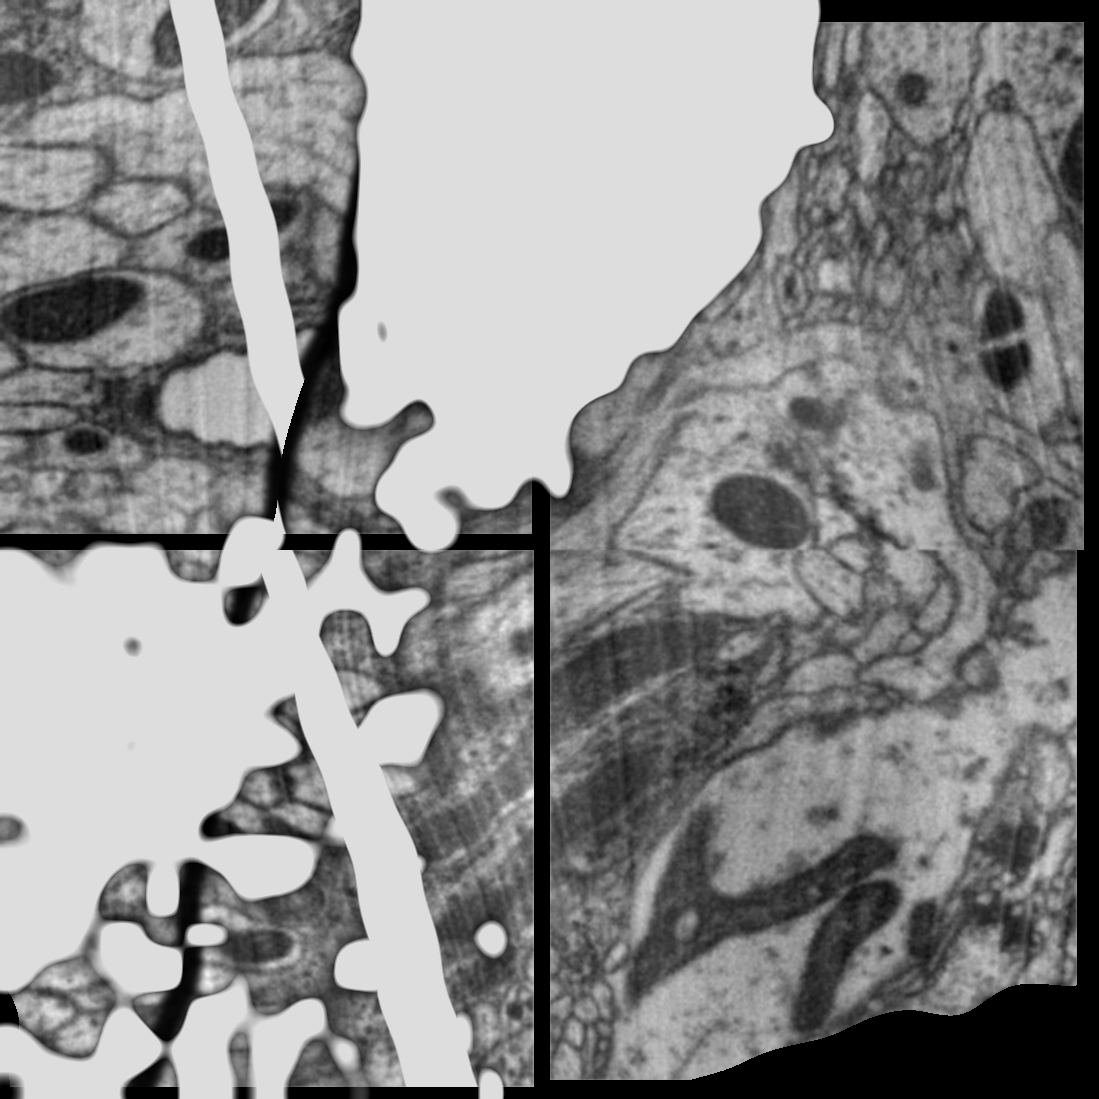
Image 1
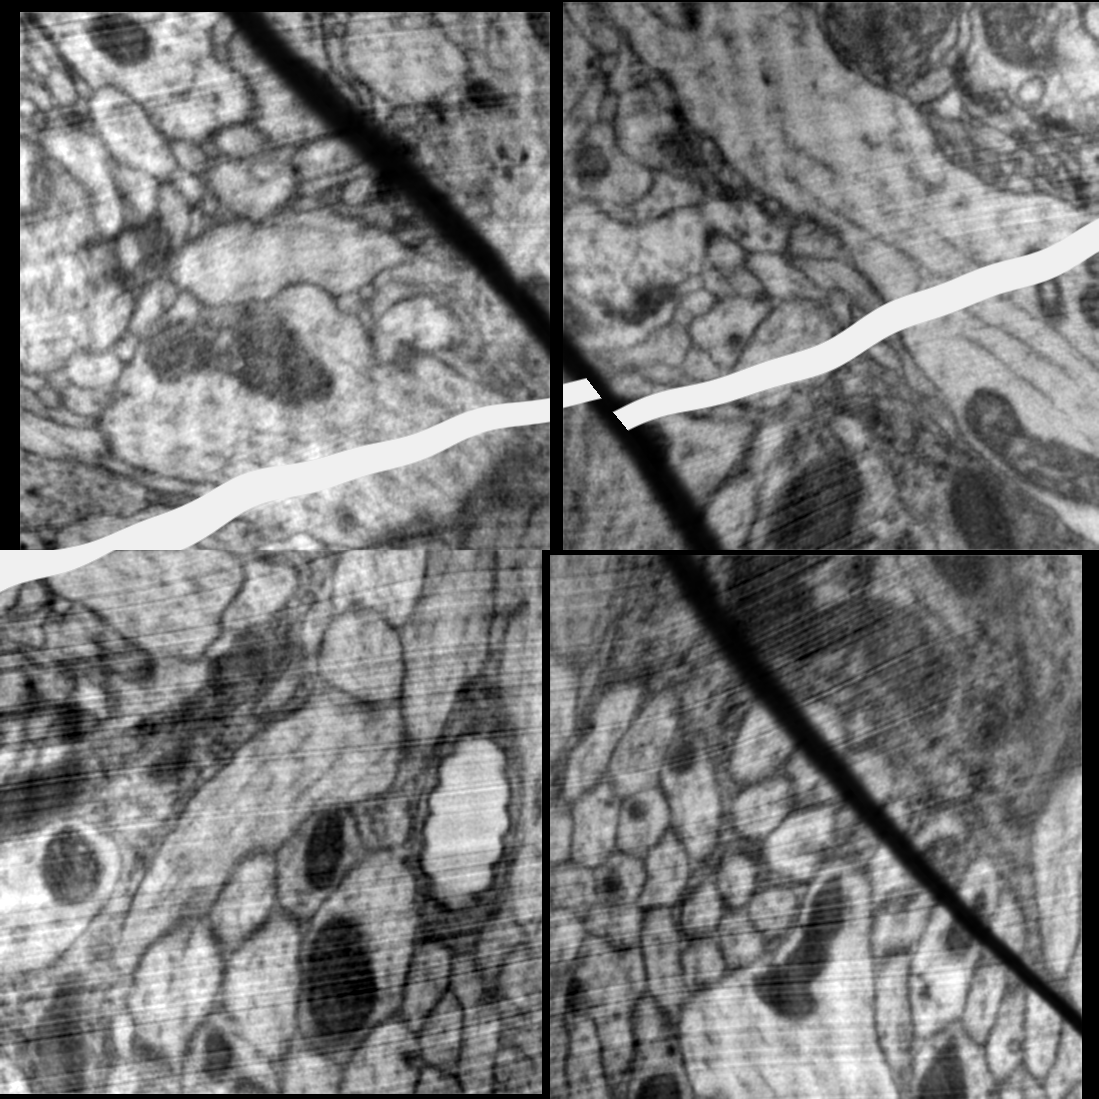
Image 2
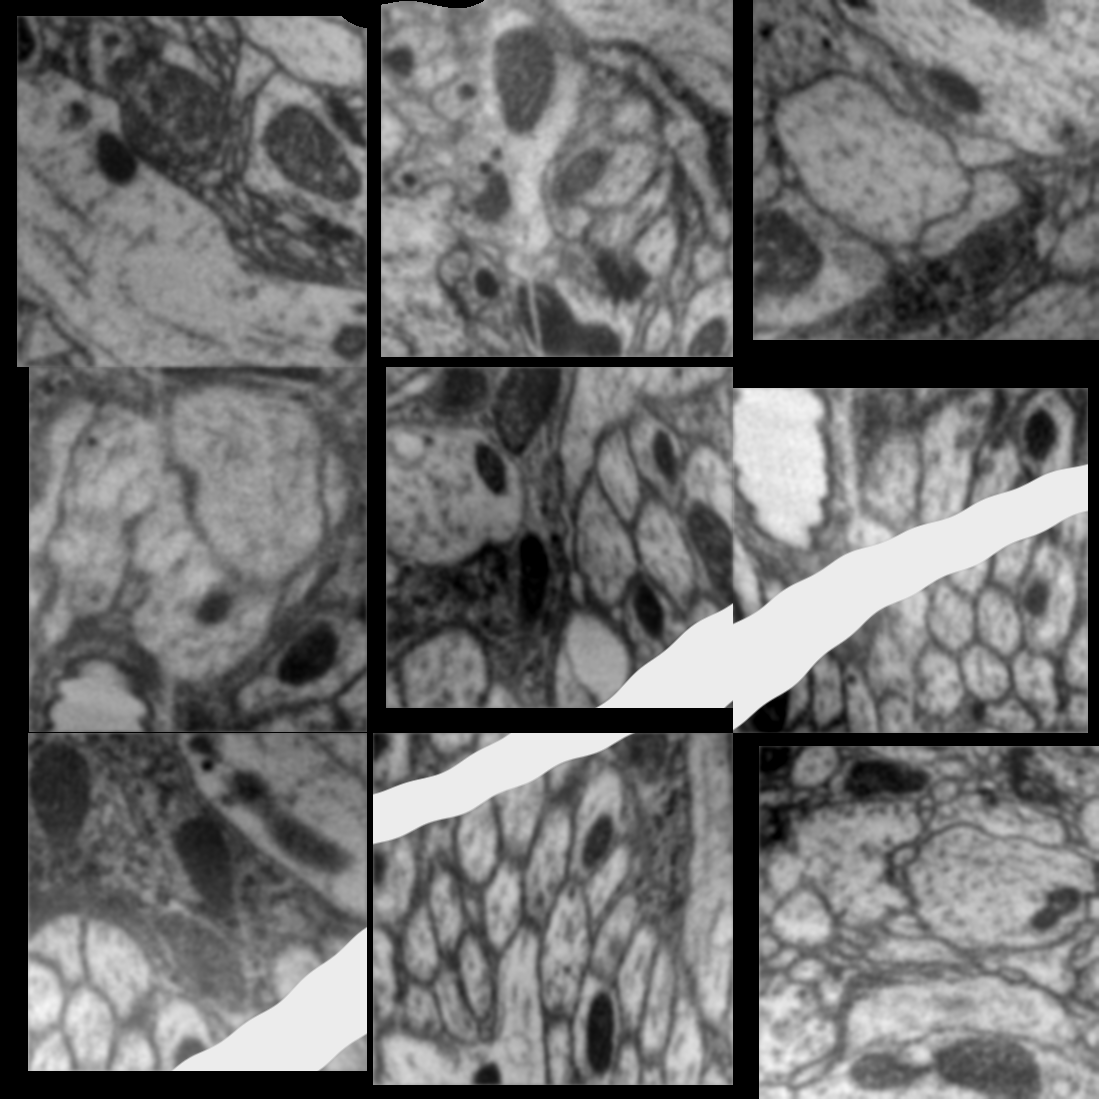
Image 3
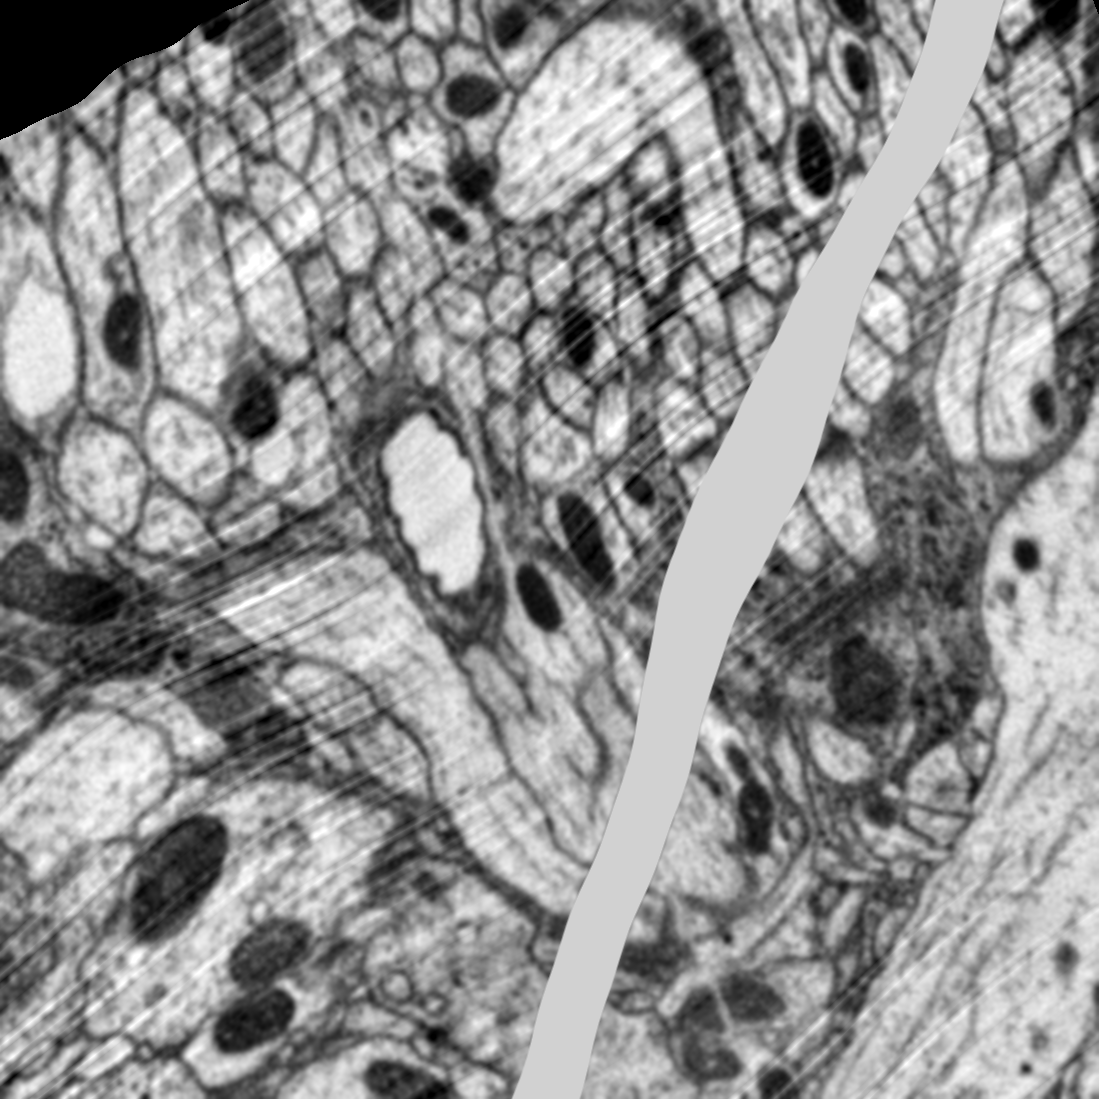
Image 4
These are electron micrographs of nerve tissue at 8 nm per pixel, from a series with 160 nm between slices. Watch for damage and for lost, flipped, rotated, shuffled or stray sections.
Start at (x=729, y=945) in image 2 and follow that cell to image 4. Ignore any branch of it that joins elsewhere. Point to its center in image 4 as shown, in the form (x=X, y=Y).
(x=614, y=238)

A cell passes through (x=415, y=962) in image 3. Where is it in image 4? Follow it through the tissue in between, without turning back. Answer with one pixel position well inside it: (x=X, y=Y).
(x=596, y=281)

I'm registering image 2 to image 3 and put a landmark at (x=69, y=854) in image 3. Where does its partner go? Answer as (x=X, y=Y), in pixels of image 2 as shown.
(x=747, y=596)

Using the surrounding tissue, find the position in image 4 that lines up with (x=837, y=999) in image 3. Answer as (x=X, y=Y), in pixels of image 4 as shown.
(x=203, y=1092)

